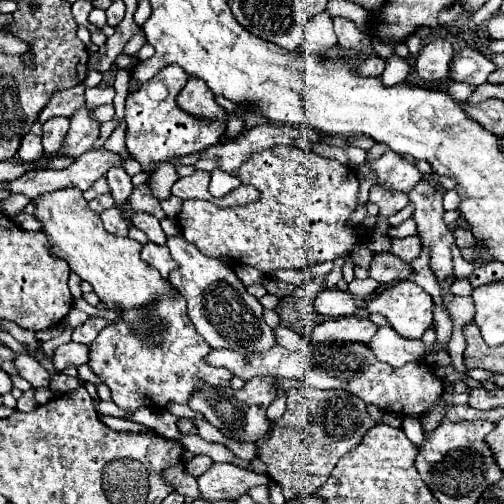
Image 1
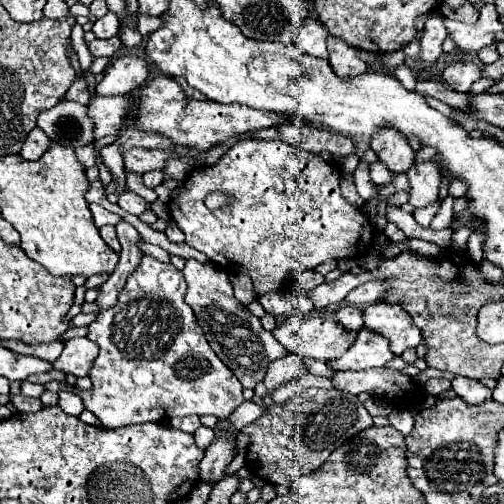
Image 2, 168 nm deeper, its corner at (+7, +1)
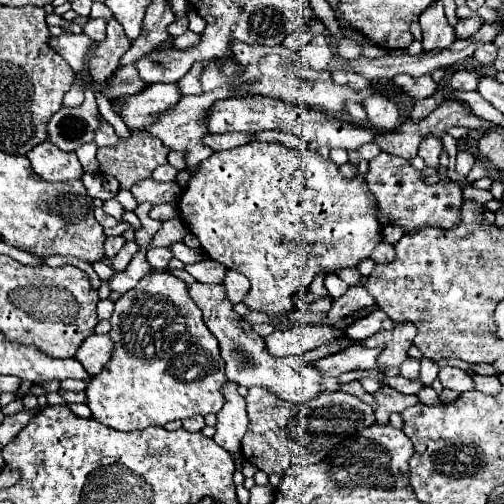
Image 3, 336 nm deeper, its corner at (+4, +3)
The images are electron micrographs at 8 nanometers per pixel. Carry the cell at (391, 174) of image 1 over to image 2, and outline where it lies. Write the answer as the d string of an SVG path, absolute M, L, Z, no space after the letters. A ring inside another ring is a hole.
M393 129L379 131L377 135L373 135L371 149L377 153L379 161L385 163L385 167L389 167L389 171L393 171L395 175L407 173L415 159L415 151L407 143L407 139Z

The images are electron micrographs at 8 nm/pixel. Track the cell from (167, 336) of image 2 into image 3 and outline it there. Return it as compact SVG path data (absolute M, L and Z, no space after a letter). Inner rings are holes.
M148 273L134 289L116 301L110 323L112 331L108 335L114 341L112 359L86 387L88 407L96 421L118 431L136 431L150 425L164 425L174 419L218 413L222 409L224 395L220 387L226 383L224 359L220 357L216 337L204 325L202 313L190 299L182 279L168 273Z

